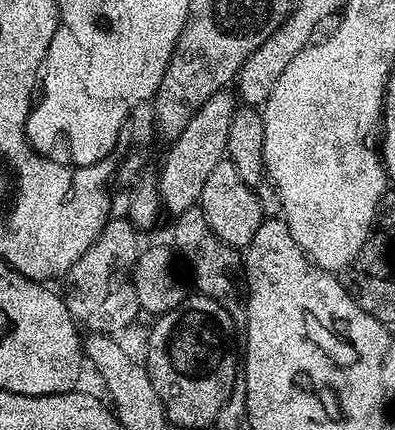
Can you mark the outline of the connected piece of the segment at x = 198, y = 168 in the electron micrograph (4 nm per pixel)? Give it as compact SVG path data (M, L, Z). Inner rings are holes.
M222 89L215 92L201 108L187 121L187 129L181 136L168 144L169 152L161 163L159 174L159 190L161 206L170 216L182 215L187 209L198 206L201 202L203 185L207 182L211 169L226 158L227 129L231 129L231 117L237 112L239 99L232 90Z

